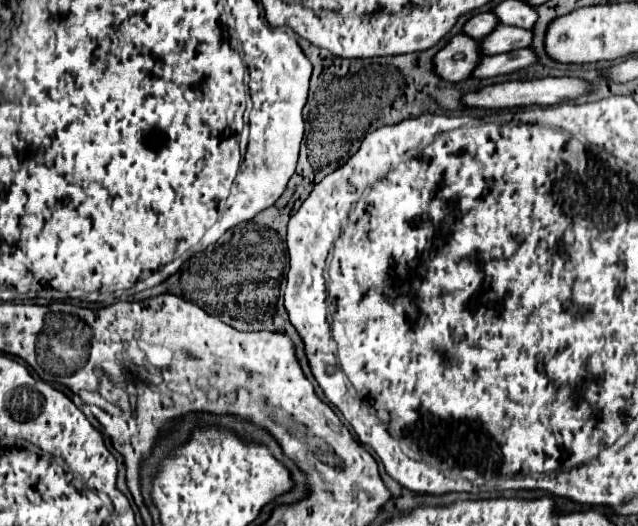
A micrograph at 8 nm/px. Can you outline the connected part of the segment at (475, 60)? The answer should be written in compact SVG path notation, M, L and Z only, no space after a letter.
M465 34L453 36L435 56L433 70L447 82L463 82L471 76L471 70L479 64L479 42Z

